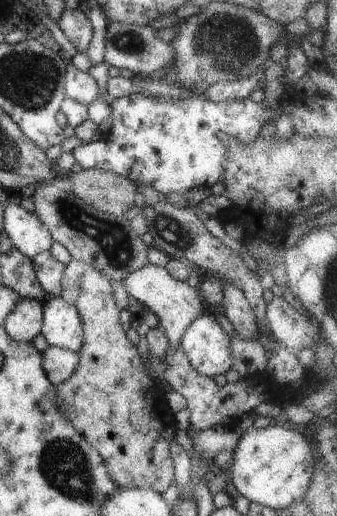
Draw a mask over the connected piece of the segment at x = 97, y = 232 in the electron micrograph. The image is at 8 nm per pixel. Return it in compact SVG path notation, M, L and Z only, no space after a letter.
M62 182L38 184L25 192L34 201L38 219L49 229L54 242L63 245L72 259L80 260L104 272L112 282L120 282L134 270L142 269L148 262L150 248L141 235L137 235L125 216L104 213L66 188Z

